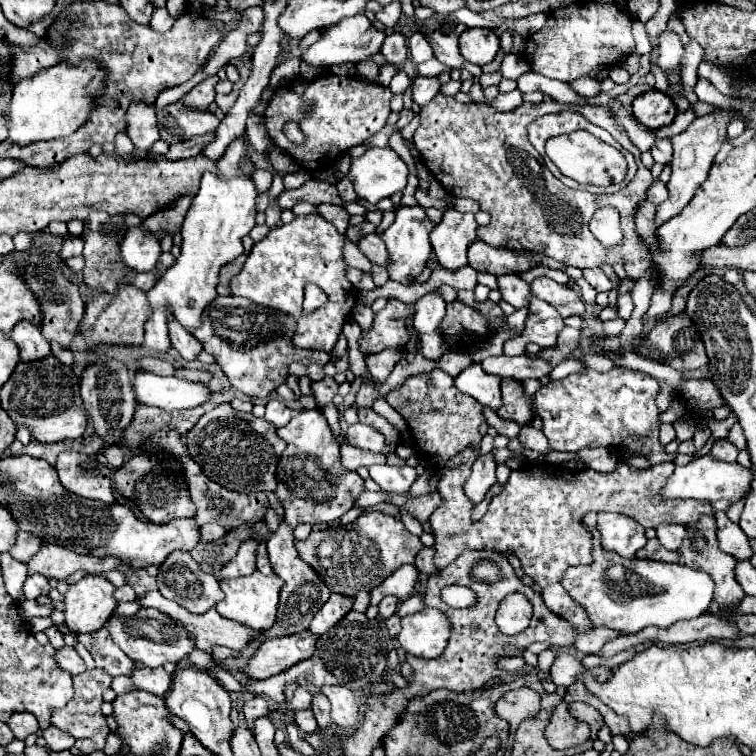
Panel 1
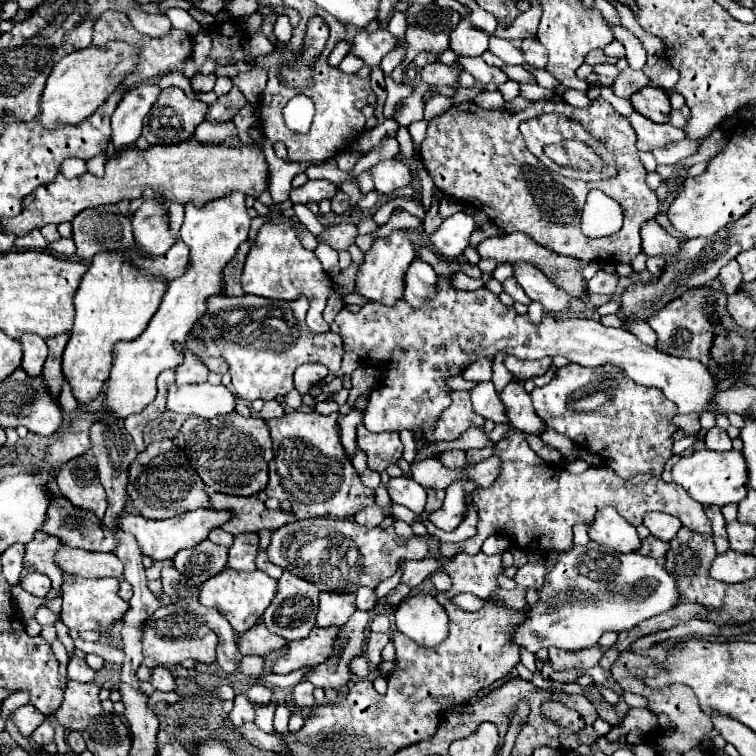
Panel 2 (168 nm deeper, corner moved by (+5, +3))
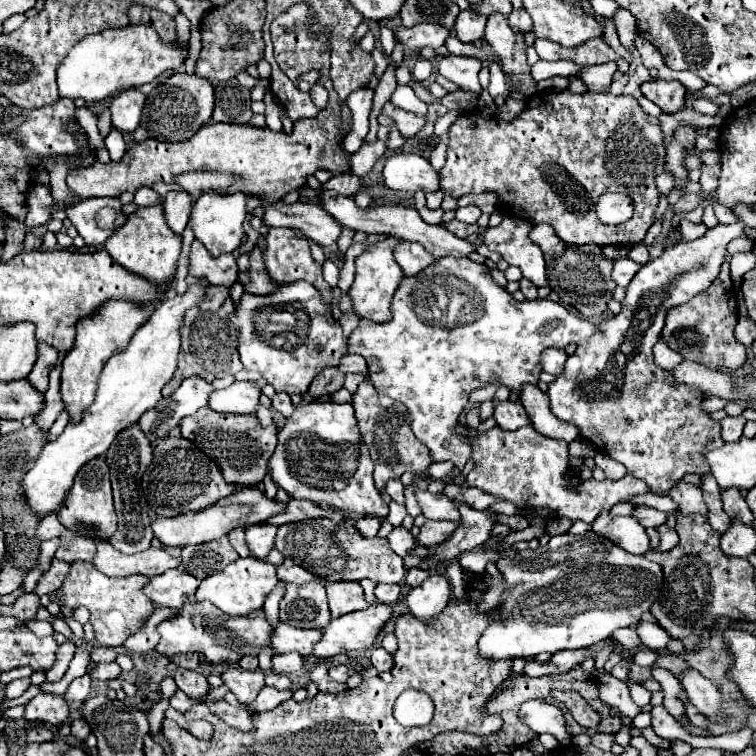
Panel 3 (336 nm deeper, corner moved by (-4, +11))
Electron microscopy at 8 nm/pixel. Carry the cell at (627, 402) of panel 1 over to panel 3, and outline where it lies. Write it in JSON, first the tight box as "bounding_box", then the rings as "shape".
{"bounding_box":[548,220,746,494],"shape":[[[740,220],[728,226],[718,224],[702,238],[666,248],[660,258],[644,264],[626,288],[622,312],[602,322],[602,328],[606,328],[604,336],[592,336],[590,340],[578,344],[578,350],[568,356],[564,372],[556,376],[552,384],[548,384],[552,414],[564,422],[576,424],[580,438],[590,442],[596,450],[622,462],[628,474],[644,480],[654,494],[666,494],[688,472],[708,474],[706,460],[702,460],[702,456],[724,444],[720,436],[720,424],[700,408],[702,396],[694,396],[694,392],[686,392],[686,388],[674,388],[670,382],[666,382],[666,372],[654,364],[652,346],[664,328],[666,312],[682,302],[688,302],[712,284],[722,262],[726,260],[726,246],[730,240],[746,236],[744,228],[746,224]]]}

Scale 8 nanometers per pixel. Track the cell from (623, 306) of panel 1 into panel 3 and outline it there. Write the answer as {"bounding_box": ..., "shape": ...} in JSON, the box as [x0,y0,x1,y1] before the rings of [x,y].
{"bounding_box":[654,337,683,370],"shape":[[[661,337],[654,346],[654,358],[656,358],[656,364],[665,370],[672,370],[676,364],[680,364],[683,360],[683,356],[670,350],[670,346]]]}

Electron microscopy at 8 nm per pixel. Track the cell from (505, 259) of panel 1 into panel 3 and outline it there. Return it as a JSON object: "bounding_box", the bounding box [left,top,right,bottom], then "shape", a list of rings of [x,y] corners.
{"bounding_box":[530,224,616,318],"shape":[[[536,224],[530,232],[530,240],[538,244],[546,258],[546,272],[550,278],[560,278],[560,288],[554,292],[560,296],[560,302],[570,304],[584,314],[584,318],[594,318],[606,310],[606,304],[612,300],[612,292],[616,284],[610,280],[612,260],[602,254],[602,248],[596,244],[586,246],[570,246],[562,242],[548,224]]]}

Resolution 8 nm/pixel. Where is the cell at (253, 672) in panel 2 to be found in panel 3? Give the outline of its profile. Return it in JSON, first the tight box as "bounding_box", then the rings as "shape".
{"bounding_box":[272,652,304,674],"shape":[[[296,652],[290,654],[274,654],[272,656],[272,670],[278,674],[290,674],[294,670],[300,670],[304,664],[302,656]]]}

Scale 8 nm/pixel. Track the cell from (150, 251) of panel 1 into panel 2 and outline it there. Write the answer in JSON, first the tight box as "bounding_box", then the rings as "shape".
{"bounding_box":[131,200,177,258],"shape":[[[145,200],[131,216],[131,222],[135,240],[153,258],[163,256],[177,240],[169,230],[169,212],[157,200]]]}

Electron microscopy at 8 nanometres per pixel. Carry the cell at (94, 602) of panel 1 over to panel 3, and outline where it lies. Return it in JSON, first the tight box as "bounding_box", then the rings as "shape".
{"bounding_box":[62,562,154,646],"shape":[[[90,562],[70,564],[70,572],[62,584],[66,606],[86,606],[90,610],[90,622],[96,632],[96,642],[102,646],[122,646],[130,634],[138,630],[138,624],[154,612],[154,602],[142,594],[146,576],[132,574],[124,578],[110,578],[98,572]]]}

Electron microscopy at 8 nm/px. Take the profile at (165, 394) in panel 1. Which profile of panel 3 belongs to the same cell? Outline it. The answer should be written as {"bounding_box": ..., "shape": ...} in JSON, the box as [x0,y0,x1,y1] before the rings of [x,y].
{"bounding_box":[208,382,260,414],"shape":[[[234,382],[228,388],[214,390],[208,398],[208,408],[216,412],[254,414],[260,390],[252,382]]]}

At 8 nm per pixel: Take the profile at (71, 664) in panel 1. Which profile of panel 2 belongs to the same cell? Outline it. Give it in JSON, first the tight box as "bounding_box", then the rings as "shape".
{"bounding_box":[67,656,95,682],"shape":[[[77,656],[71,658],[67,672],[69,672],[71,680],[77,680],[77,682],[95,682],[95,670],[91,670],[83,658],[77,658]]]}

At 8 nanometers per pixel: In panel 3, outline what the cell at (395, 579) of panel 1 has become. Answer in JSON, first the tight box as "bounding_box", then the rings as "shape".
{"bounding_box":[420,504,496,570],"shape":[[[460,504],[458,510],[460,510],[460,516],[462,516],[462,524],[452,534],[450,540],[446,540],[446,542],[442,542],[434,548],[434,558],[432,556],[424,558],[424,562],[420,564],[422,570],[430,570],[432,560],[438,562],[438,564],[454,560],[462,552],[468,552],[468,550],[482,546],[490,538],[490,530],[496,522],[492,512],[486,512],[486,510],[478,512],[478,510],[474,510],[466,504]]]}

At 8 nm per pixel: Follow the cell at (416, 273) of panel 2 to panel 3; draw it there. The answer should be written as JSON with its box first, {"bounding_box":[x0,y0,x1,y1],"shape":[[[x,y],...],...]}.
{"bounding_box":[394,242,436,276],"shape":[[[410,242],[402,244],[402,248],[398,248],[394,256],[406,276],[416,276],[436,262],[436,258],[430,252],[426,252],[420,244],[410,244]]]}

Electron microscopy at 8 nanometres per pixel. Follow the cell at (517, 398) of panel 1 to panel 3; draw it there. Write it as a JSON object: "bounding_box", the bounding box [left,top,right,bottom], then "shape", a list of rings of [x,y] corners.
{"bounding_box":[520,384,578,442],"shape":[[[524,384],[520,392],[520,402],[526,408],[526,414],[532,420],[532,428],[538,434],[556,440],[566,440],[566,442],[578,438],[578,428],[574,428],[574,424],[566,424],[550,412],[548,394],[544,394],[538,386]]]}

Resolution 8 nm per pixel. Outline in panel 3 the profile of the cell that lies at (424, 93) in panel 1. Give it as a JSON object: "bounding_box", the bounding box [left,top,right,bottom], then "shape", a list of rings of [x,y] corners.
{"bounding_box":[438,56,482,92],"shape":[[[444,56],[438,62],[438,74],[442,74],[450,82],[454,82],[458,88],[468,92],[482,90],[478,80],[480,68],[482,68],[480,60],[468,58],[468,56]]]}

